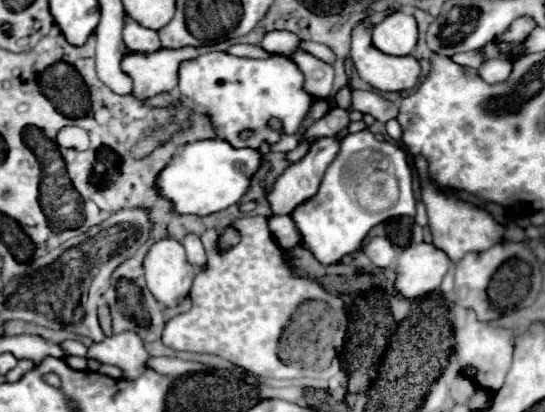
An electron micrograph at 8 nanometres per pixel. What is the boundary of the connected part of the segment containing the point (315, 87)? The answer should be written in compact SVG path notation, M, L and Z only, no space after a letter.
M299 51L291 59L305 75L307 93L311 93L317 99L327 99L331 95L331 85L333 85L333 67L309 55L307 51Z

